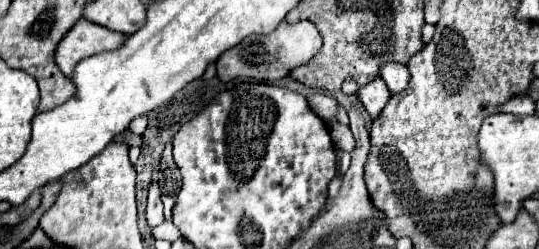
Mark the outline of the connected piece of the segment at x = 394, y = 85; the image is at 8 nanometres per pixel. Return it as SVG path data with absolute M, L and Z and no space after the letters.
M386 62L380 68L380 76L386 82L390 94L398 94L408 84L408 68L400 62Z

